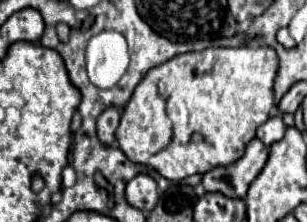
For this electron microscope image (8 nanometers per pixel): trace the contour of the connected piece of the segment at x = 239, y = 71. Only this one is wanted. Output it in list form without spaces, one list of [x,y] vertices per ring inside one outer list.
[[[261,47],[245,49],[213,49],[181,53],[163,65],[149,69],[149,73],[135,87],[117,127],[117,141],[121,151],[133,161],[151,165],[165,179],[181,181],[195,173],[207,173],[213,167],[229,165],[237,161],[245,145],[255,137],[259,125],[263,125],[275,107],[273,103],[273,79],[277,75],[277,55]]]

